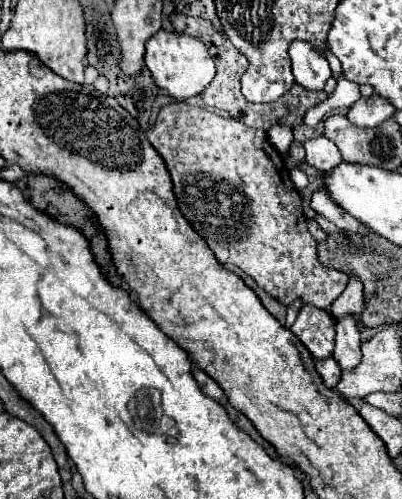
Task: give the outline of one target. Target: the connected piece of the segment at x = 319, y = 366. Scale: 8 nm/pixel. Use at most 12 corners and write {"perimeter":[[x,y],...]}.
{"perimeter":[[334,357],[316,359],[324,385],[334,389],[342,371]]}

